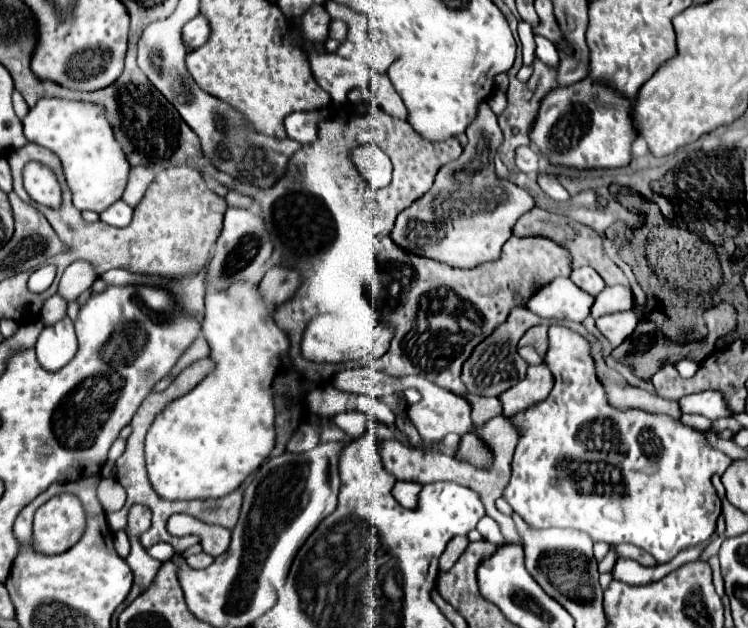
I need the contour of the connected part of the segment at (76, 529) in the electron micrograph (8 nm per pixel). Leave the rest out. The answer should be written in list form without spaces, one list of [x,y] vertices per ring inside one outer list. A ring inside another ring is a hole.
[[[60,493],[36,511],[32,546],[39,553],[60,554],[82,537],[84,525],[84,509],[78,497]]]

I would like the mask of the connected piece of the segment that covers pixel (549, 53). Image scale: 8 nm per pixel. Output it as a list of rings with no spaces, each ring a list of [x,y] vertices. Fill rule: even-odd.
[[[534,35],[534,39],[536,43],[536,56],[548,66],[557,69],[560,59],[555,46],[542,36]]]

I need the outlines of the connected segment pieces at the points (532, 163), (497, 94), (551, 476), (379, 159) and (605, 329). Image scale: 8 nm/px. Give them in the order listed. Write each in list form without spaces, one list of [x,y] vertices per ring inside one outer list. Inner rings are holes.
[[[518,147],[516,155],[514,155],[514,161],[516,161],[516,167],[524,173],[538,171],[538,153],[536,153],[536,149]]]
[[[495,90],[493,95],[487,100],[492,111],[499,116],[507,107],[507,95],[506,92],[501,90]]]
[[[558,325],[550,327],[548,335],[550,343],[544,363],[550,367],[556,383],[548,399],[512,417],[514,425],[520,429],[520,439],[514,451],[512,477],[502,497],[534,529],[578,529],[588,533],[594,543],[632,543],[654,555],[658,563],[668,563],[680,549],[706,541],[714,533],[722,513],[722,502],[710,477],[714,473],[722,475],[732,459],[708,447],[700,431],[682,425],[678,419],[644,411],[616,411],[606,405],[604,389],[594,373],[590,345],[578,333]],[[586,461],[592,467],[592,471],[588,469],[588,481],[592,475],[592,483],[588,483],[588,493],[582,493],[570,463]]]
[[[362,145],[352,151],[352,162],[374,189],[386,187],[392,177],[389,157],[376,145]]]
[[[620,311],[620,313],[610,313],[600,319],[596,319],[598,331],[610,341],[612,347],[618,347],[634,329],[636,329],[636,315],[634,311]]]

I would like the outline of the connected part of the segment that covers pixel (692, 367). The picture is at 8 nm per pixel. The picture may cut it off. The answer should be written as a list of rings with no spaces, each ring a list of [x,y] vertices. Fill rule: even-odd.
[[[684,359],[684,361],[678,361],[676,363],[676,369],[678,369],[678,373],[682,377],[692,377],[696,373],[696,369],[698,369],[698,363],[696,361],[690,361],[690,359]]]

